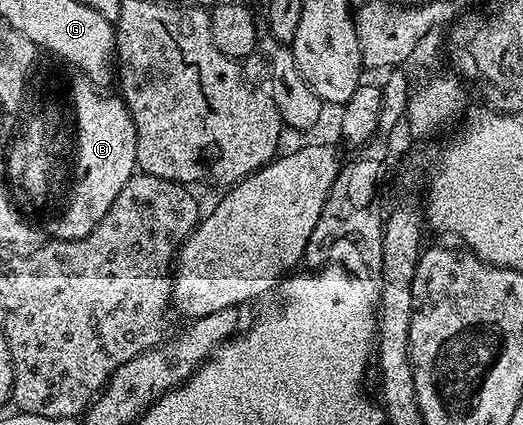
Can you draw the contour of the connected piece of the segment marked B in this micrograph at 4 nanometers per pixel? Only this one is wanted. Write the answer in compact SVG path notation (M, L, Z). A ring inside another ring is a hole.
M84 76L81 77L81 86L76 87L76 105L73 109L76 114L76 118L74 117L74 124L77 128L75 136L79 139L80 147L79 186L76 186L77 198L72 202L72 208L67 217L58 226L58 230L56 230L56 226L52 226L52 230L56 232L56 240L85 238L100 223L102 216L106 216L106 212L110 212L110 204L114 204L114 200L118 200L118 192L122 192L122 188L126 188L126 180L130 180L132 175L137 173L136 129L132 114L124 105L123 97L111 98L106 93L108 92L101 92L93 86Z

